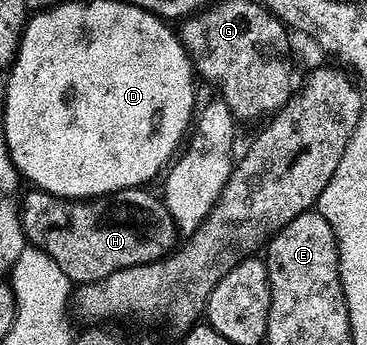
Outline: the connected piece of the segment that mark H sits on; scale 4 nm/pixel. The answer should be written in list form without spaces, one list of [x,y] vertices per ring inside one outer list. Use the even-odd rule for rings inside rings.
[[[35,187],[29,188],[20,199],[20,222],[27,244],[46,251],[46,255],[50,255],[50,259],[54,259],[54,263],[58,263],[58,267],[62,267],[62,271],[66,271],[66,275],[74,283],[101,281],[106,275],[119,269],[157,261],[173,248],[172,240],[178,237],[178,230],[163,200],[157,194],[155,197],[154,194],[147,193],[148,191],[144,187],[123,189],[117,193],[109,193],[107,197],[82,202],[55,197]]]

